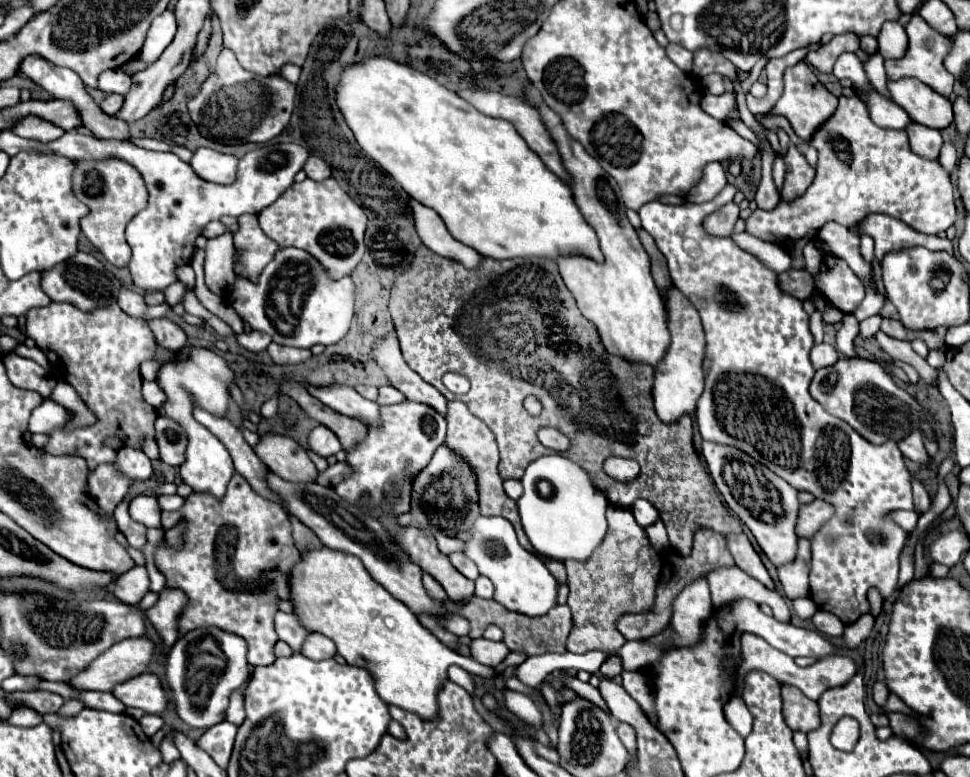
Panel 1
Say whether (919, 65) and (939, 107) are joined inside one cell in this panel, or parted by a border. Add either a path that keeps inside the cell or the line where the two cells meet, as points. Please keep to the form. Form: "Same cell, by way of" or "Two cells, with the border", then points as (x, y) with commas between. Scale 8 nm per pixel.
Two cells, with the border (892, 80), (898, 81), (900, 78), (905, 77), (917, 78), (919, 81), (930, 86), (931, 89), (936, 90), (938, 94), (948, 97)

